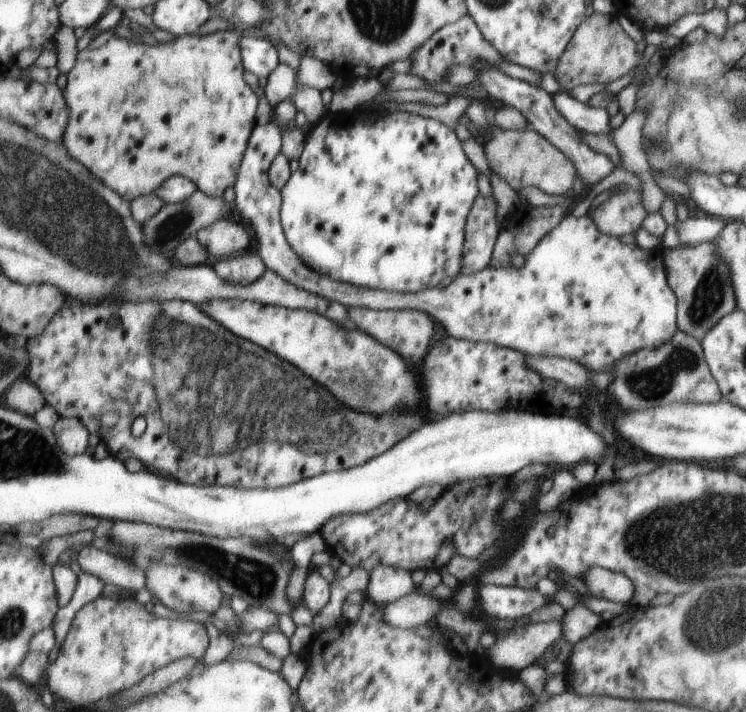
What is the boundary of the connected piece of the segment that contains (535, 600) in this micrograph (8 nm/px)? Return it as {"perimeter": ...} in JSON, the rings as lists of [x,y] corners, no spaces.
{"perimeter":[[[488,584],[478,590],[478,604],[482,614],[486,612],[490,618],[520,620],[544,604],[544,595],[536,590]]]}

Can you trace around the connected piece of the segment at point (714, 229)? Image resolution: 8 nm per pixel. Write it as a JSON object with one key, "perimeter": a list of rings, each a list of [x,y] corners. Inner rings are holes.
{"perimeter":[[[703,215],[700,218],[688,217],[684,222],[676,222],[676,232],[680,239],[681,245],[698,246],[702,242],[712,242],[714,238],[722,232],[726,222],[712,215]]]}

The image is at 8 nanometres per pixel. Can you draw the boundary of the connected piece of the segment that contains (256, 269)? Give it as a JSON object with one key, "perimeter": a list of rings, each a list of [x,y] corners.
{"perimeter":[[[253,250],[213,263],[216,272],[220,272],[222,278],[238,286],[256,284],[269,269],[263,255],[260,252],[256,254]]]}

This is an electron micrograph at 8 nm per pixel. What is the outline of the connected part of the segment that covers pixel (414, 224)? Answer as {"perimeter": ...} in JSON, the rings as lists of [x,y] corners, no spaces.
{"perimeter":[[[354,108],[349,112],[324,114],[309,131],[309,135],[305,136],[302,147],[298,170],[291,173],[281,190],[280,218],[286,240],[308,268],[322,272],[324,276],[332,277],[332,280],[344,281],[360,288],[404,294],[418,294],[436,288],[443,278],[450,276],[455,279],[460,275],[462,248],[466,240],[466,216],[475,206],[478,182],[476,170],[462,152],[462,144],[451,126],[445,125],[443,121],[406,112],[362,112]]]}

